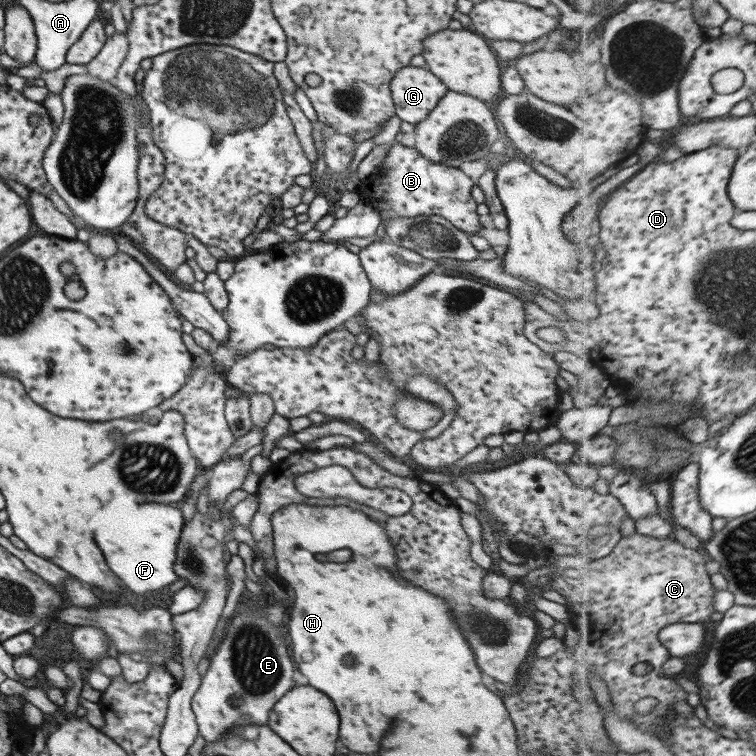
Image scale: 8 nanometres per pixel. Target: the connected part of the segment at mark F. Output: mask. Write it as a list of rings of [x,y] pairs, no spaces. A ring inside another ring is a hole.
[[[103,504],[101,510],[105,512],[103,516],[107,516],[109,530],[97,536],[95,542],[99,542],[107,566],[113,570],[113,574],[117,574],[123,580],[123,584],[131,592],[153,594],[177,580],[171,568],[175,560],[177,540],[183,528],[183,518],[177,508],[171,508],[171,505],[163,506],[163,504],[137,504],[131,510],[111,512],[107,510],[107,504]]]

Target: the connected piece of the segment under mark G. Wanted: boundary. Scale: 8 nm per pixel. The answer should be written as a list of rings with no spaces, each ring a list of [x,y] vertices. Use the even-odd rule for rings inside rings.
[[[411,65],[399,68],[389,80],[395,116],[415,124],[423,120],[447,92],[446,86],[429,70]]]

